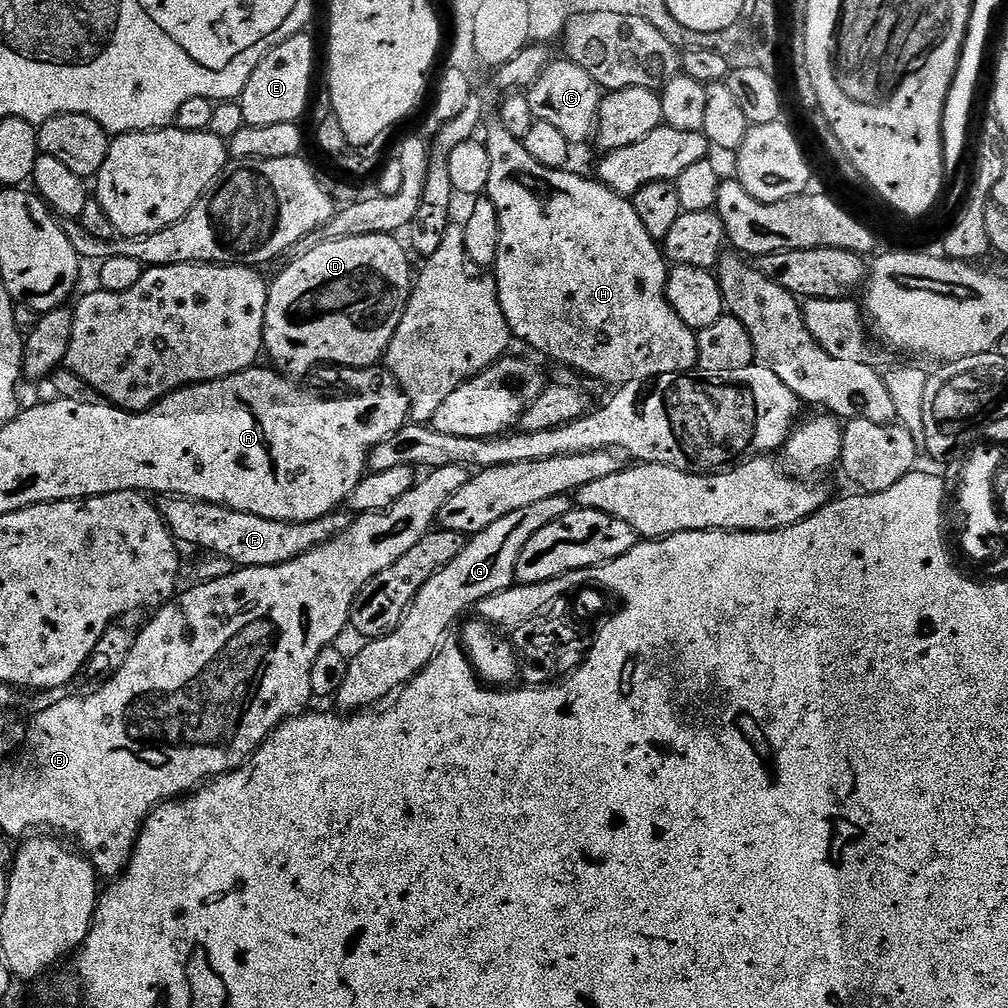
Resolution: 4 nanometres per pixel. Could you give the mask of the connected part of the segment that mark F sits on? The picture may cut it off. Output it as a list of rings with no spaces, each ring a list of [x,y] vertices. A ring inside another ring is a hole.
[[[174,496],[161,500],[164,501],[159,501],[158,504],[160,517],[164,519],[177,541],[184,543],[185,540],[188,544],[208,548],[204,550],[221,556],[224,560],[229,560],[232,565],[242,568],[274,566],[290,562],[345,532],[354,519],[351,511],[337,510],[322,518],[314,518],[306,522],[271,520],[239,512],[224,504],[211,504],[205,500],[189,500],[186,496]]]

